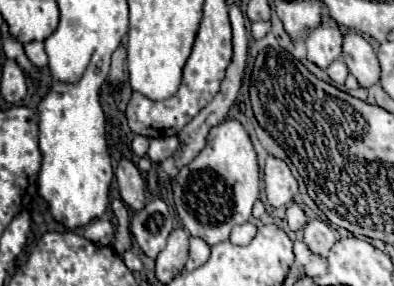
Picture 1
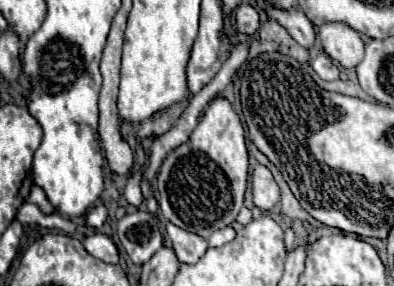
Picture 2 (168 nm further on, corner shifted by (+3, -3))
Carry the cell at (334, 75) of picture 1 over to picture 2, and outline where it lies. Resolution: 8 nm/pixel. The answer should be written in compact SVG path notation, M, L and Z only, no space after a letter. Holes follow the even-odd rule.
M316 55L310 65L318 73L320 79L324 79L324 81L338 79L338 69L336 69L336 65L332 63L332 59L328 55Z

